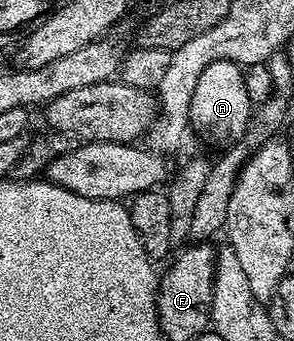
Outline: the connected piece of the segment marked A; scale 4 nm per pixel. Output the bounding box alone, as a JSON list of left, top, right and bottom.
[189,60,253,147]

